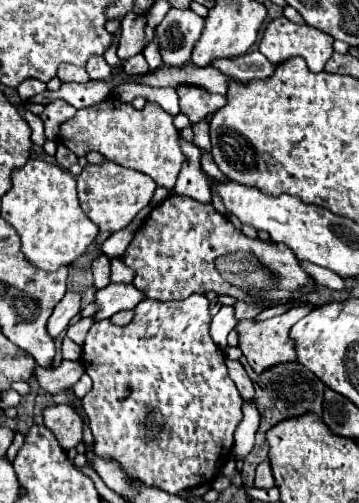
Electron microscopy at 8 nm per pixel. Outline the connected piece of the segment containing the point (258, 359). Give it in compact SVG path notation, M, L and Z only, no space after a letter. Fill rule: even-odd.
M300 302L298 306L290 308L288 312L280 314L280 316L274 316L274 318L268 318L268 320L262 320L262 322L256 322L256 320L244 320L244 322L238 322L236 324L236 332L238 332L238 348L242 350L242 354L246 356L248 364L254 368L256 374L260 374L262 370L274 366L274 364L280 364L280 362L290 362L290 360L296 360L296 352L294 352L294 342L288 338L288 330L300 320L304 318L308 312L312 312L314 304L310 302Z

